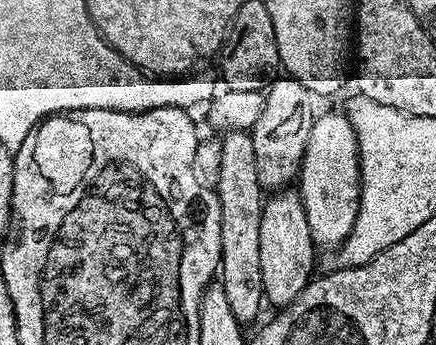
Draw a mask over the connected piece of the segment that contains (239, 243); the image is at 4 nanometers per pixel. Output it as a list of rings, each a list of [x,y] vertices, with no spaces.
[[[250,131],[225,132],[219,140],[221,146],[221,166],[217,174],[217,186],[213,189],[219,196],[221,206],[221,262],[218,279],[225,290],[225,299],[229,302],[229,310],[237,318],[240,326],[248,326],[265,308],[263,295],[263,279],[261,278],[261,214],[265,190],[257,182],[257,158],[253,158],[253,142]]]

